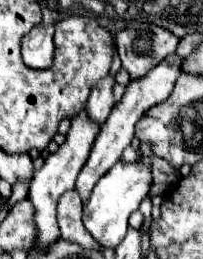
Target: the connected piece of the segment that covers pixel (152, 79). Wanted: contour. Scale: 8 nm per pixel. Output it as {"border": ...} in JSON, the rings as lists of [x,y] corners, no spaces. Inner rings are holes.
{"border":[[[172,53],[170,57],[166,57],[166,61],[162,61],[162,65],[156,65],[146,77],[142,77],[138,81],[130,81],[130,85],[126,87],[126,93],[124,93],[122,101],[114,105],[110,117],[102,125],[102,131],[98,133],[98,137],[94,141],[90,157],[88,157],[86,165],[82,167],[78,179],[76,179],[76,189],[78,189],[80,197],[82,197],[82,203],[88,201],[88,197],[90,197],[94,185],[98,183],[98,179],[120,159],[122,151],[130,145],[130,141],[134,137],[134,125],[144,115],[144,111],[150,109],[150,107],[154,107],[154,105],[158,105],[158,103],[162,103],[162,101],[166,101],[166,97],[172,93],[174,83],[178,79],[180,71],[182,71],[180,67],[182,67],[182,59],[176,53]]]}

